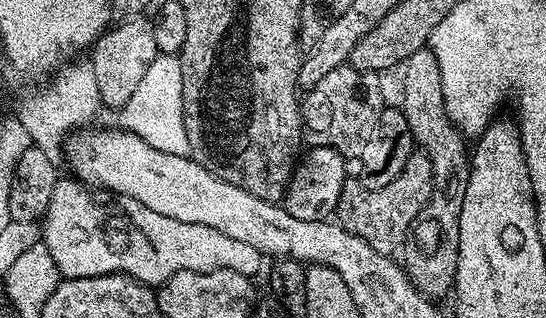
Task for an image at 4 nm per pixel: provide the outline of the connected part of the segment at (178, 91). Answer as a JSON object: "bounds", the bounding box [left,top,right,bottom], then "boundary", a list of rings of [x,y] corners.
{"bounds":[119,53,191,158],"boundary":[[[158,53],[152,64],[146,69],[146,74],[139,81],[138,88],[119,111],[119,125],[128,130],[134,136],[146,140],[150,148],[158,148],[158,152],[170,152],[174,156],[183,158],[191,155],[190,136],[186,136],[186,124],[184,123],[184,109],[182,108],[182,64],[175,54]]]}

